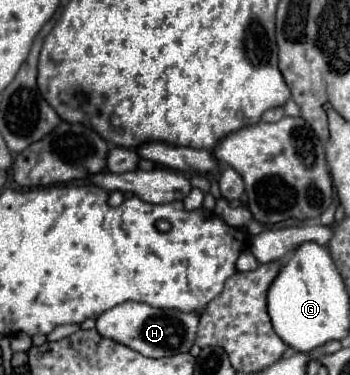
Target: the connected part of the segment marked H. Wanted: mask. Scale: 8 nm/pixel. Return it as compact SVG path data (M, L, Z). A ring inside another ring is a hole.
M126 301L126 303L120 303L120 305L104 311L96 319L96 329L104 337L124 343L126 347L130 347L146 357L158 359L158 357L190 351L190 347L194 343L198 319L200 319L198 313L182 313L176 309L156 309L146 303Z

